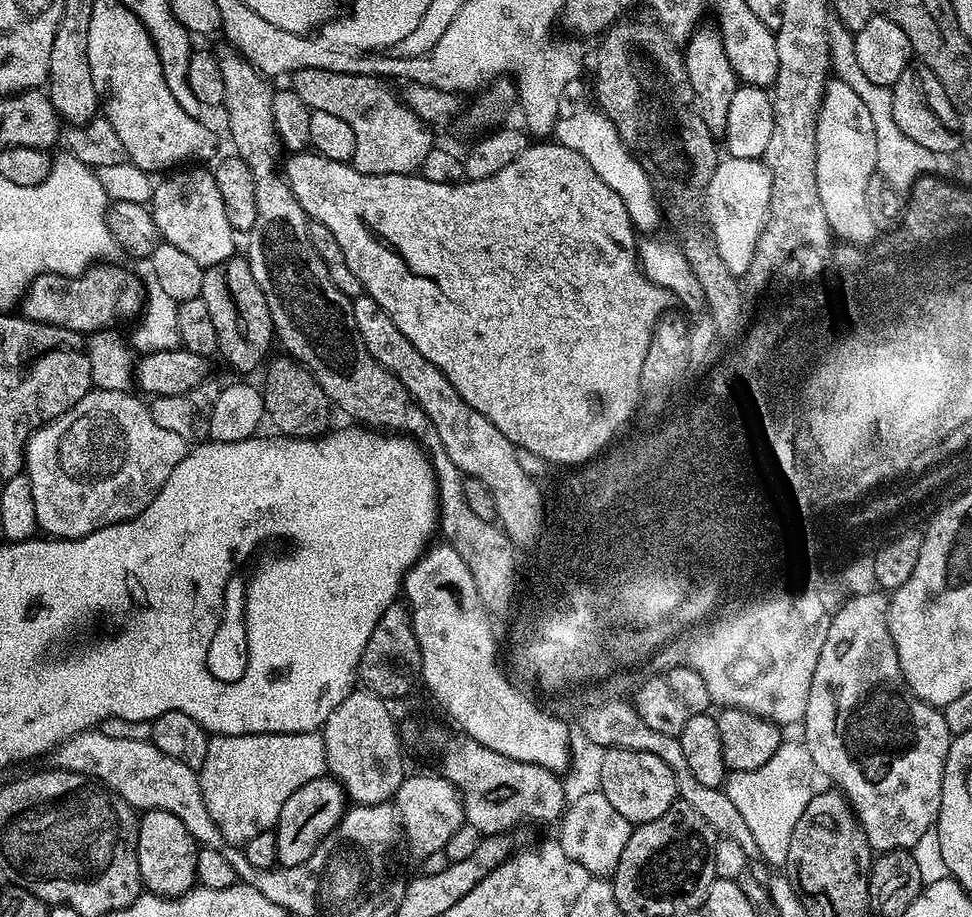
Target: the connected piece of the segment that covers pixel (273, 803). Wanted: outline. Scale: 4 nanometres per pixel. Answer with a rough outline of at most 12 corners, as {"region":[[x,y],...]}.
{"region":[[319,731],[216,736],[210,818],[247,845],[327,769]]}

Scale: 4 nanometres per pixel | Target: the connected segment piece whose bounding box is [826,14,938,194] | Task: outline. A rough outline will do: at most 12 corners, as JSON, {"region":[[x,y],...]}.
{"region":[[826,22],[833,75],[858,94],[874,127],[877,175],[905,193],[937,171],[937,155],[902,134],[892,89],[875,85],[855,35]]}

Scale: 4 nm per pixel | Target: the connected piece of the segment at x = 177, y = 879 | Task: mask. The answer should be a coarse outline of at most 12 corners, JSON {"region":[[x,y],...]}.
{"region":[[174,814],[139,817],[136,857],[151,895],[196,884],[198,845]]}

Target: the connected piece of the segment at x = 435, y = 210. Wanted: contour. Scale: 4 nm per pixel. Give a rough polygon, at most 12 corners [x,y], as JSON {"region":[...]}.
{"region":[[282,175],[517,449],[613,443],[652,327],[622,198],[481,180]]}

